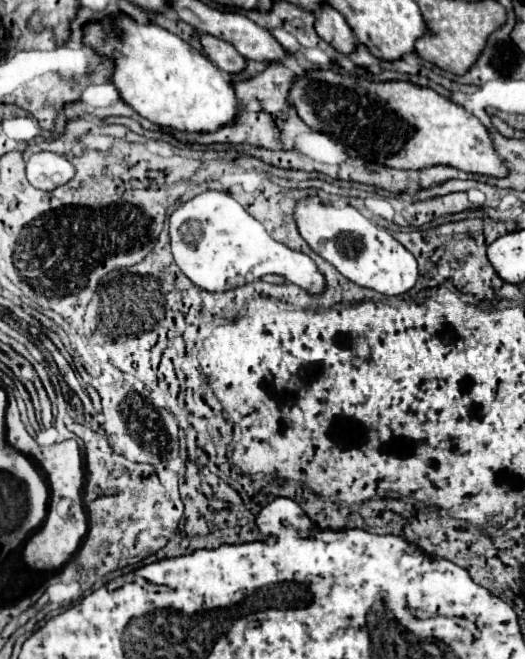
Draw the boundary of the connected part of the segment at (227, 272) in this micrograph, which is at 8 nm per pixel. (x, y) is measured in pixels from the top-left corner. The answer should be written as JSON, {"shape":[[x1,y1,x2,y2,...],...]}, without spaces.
{"shape":[[204,191,190,201,182,203,172,215,170,215,170,239,172,239,172,253,174,261,180,267,180,271,198,287,206,291,226,291,234,289,238,285,262,279,264,275,282,275,286,281,306,289,310,295,318,295,324,291,324,275,316,269,314,261,300,253,292,251,290,247,274,241,260,221,256,221,252,215,246,213,246,209,228,193,224,191]]}

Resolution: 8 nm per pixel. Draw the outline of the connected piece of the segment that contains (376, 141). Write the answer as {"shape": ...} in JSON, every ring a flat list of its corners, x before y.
{"shape":[[310,69,306,71,304,75,296,77,294,83,292,83,292,89,288,93,288,103,296,109,298,117,314,131,318,133,324,133,324,135,330,135,330,139,334,139,336,143,340,145,346,145,346,151,358,159,366,159,366,161,376,161,380,165,386,165,386,167,392,167,392,169,426,169,426,167,432,167,432,165,450,165,450,167,456,167,456,169,462,169,462,171,470,171,470,173,482,173,482,175,496,175,496,177,504,177,508,173,504,161,494,153,492,149,492,139,488,135,488,129,482,125,482,121,478,117,474,117,472,113,468,113,462,105,456,105,454,101,450,101,448,97,436,93,434,89,430,87,420,87,420,85,414,85,410,81,380,81,380,83,374,83,374,81,368,81,368,79,362,79,362,77,354,77,354,75,340,75,332,69]]}

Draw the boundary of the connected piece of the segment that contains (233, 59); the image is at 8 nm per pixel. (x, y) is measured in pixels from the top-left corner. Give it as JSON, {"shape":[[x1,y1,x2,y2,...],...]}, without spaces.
{"shape":[[198,33,198,39,204,47,204,53,218,69,222,69,226,73,238,73,244,69,246,59,230,43,222,41,214,35,206,35,206,33]]}

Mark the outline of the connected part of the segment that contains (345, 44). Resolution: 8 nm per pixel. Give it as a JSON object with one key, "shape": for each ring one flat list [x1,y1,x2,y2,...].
{"shape":[[322,5,316,11,316,33,328,41,338,53,352,53,356,47,356,37,344,17,330,5]]}

